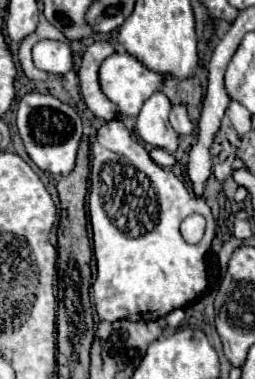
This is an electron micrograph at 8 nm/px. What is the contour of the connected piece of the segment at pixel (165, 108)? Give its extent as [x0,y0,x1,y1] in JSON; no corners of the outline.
[135,93,179,155]

